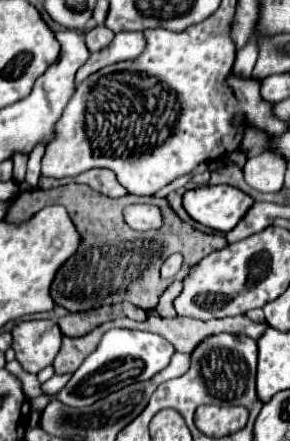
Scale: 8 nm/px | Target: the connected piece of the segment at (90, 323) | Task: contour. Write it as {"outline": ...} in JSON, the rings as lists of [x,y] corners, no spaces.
{"outline":[[[124,301],[124,303],[98,307],[98,309],[84,311],[84,313],[70,313],[70,315],[62,317],[58,321],[58,325],[60,325],[60,329],[66,337],[82,337],[82,335],[90,333],[92,329],[96,329],[98,325],[102,325],[106,321],[112,321],[112,319],[118,319],[118,317],[144,321],[148,317],[148,313],[140,311],[140,307]]]}

